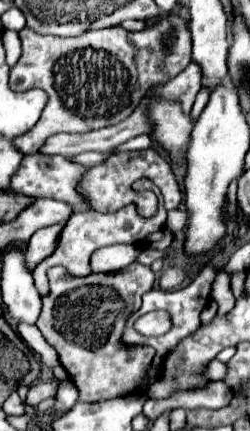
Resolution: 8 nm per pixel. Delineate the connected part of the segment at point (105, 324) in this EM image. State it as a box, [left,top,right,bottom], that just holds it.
[38,261,154,401]

